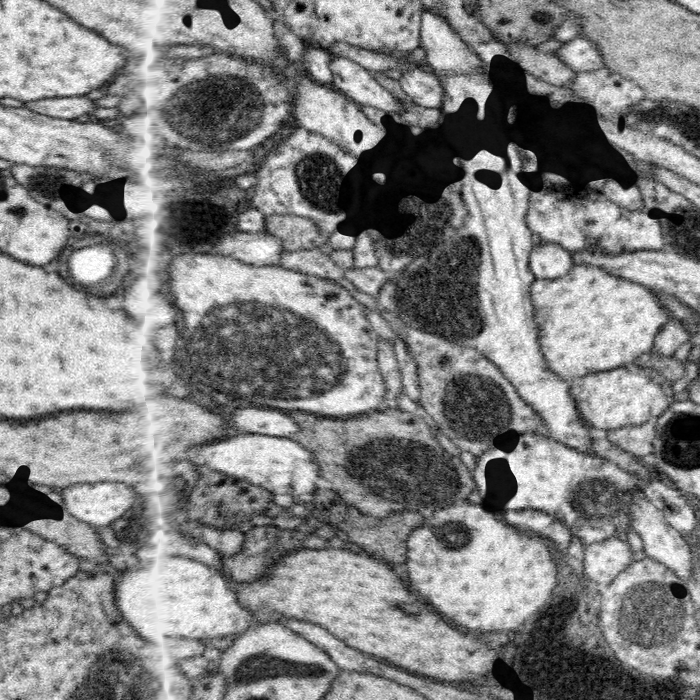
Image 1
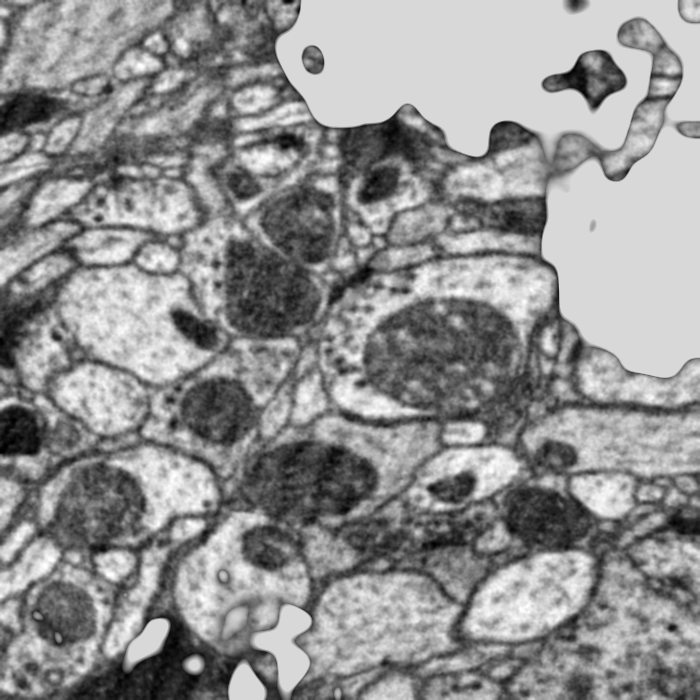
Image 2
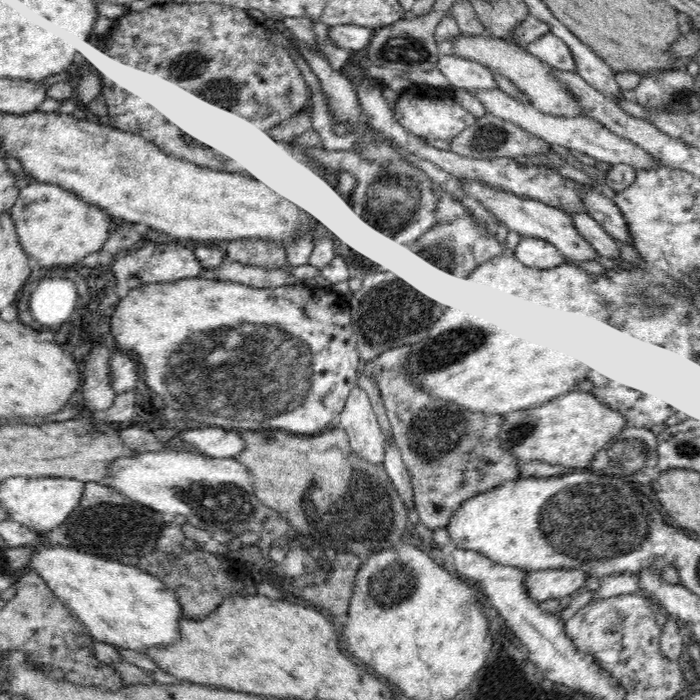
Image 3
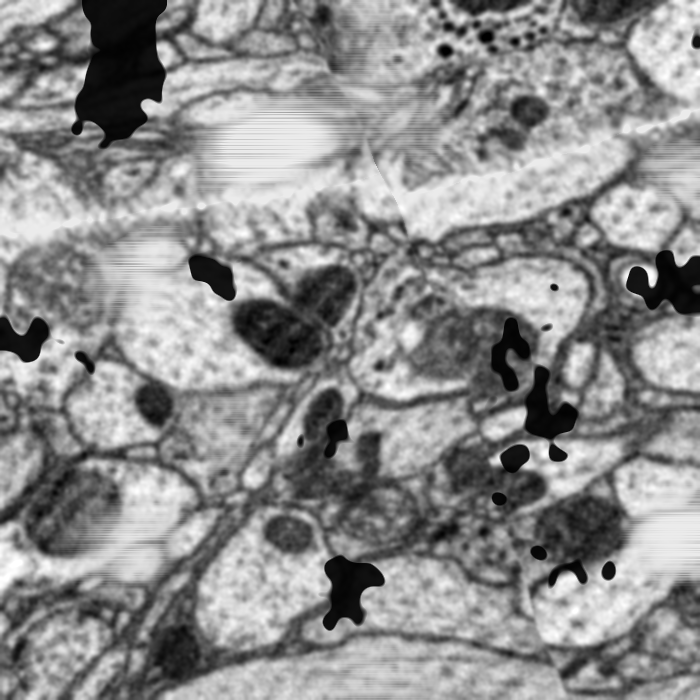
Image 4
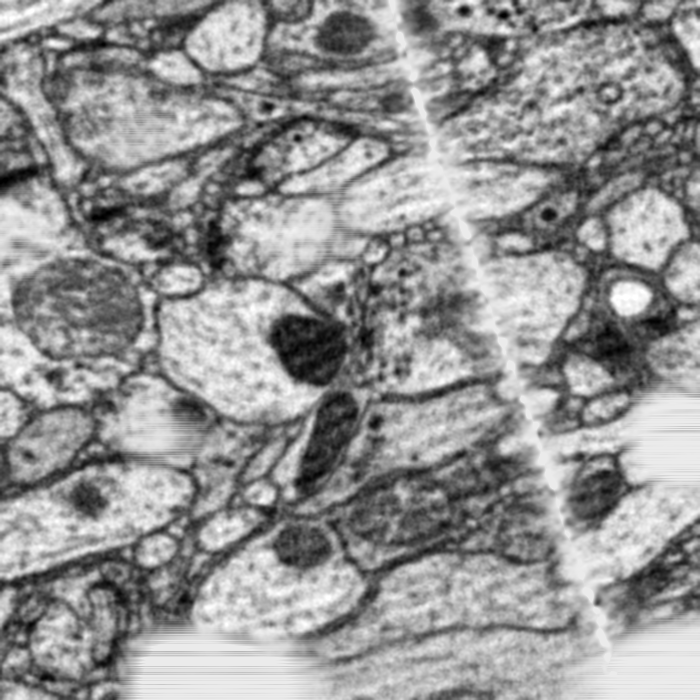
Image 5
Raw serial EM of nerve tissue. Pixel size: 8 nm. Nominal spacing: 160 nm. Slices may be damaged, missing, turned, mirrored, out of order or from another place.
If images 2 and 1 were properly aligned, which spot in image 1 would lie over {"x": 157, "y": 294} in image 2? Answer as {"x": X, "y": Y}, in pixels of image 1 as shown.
{"x": 539, "y": 304}

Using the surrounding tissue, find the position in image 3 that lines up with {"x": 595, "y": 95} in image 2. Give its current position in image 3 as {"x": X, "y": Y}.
{"x": 104, "y": 101}

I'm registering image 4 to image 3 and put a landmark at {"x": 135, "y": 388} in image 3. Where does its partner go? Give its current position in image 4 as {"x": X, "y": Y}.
{"x": 554, "y": 370}

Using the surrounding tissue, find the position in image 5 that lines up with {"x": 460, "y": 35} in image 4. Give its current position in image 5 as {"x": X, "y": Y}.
{"x": 475, "y": 23}

